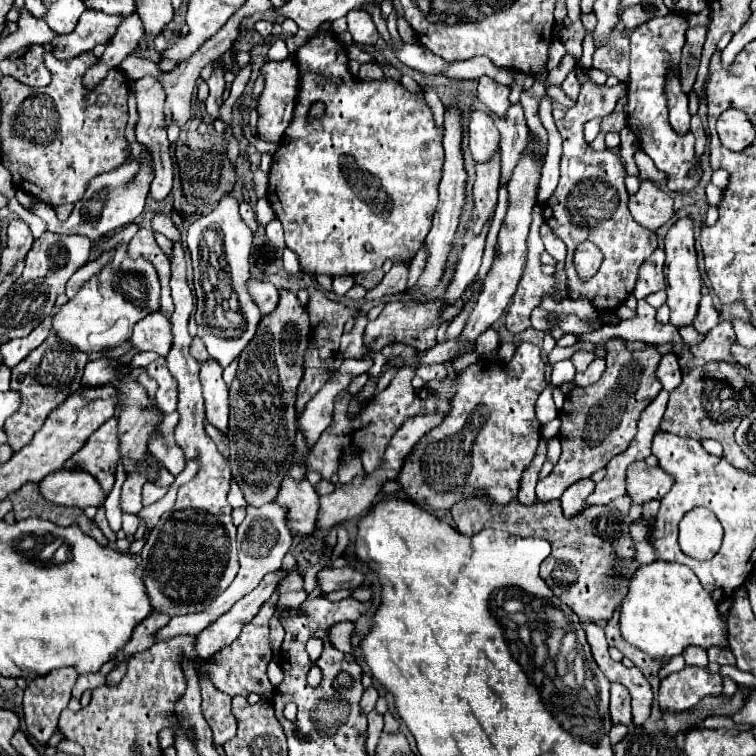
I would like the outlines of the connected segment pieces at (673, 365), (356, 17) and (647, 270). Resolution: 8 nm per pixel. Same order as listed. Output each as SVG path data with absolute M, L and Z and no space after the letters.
M672 354L662 356L656 374L658 374L658 380L662 382L662 386L668 392L676 390L680 386L680 382L682 382L682 372L680 371L680 366L678 366L678 360Z
M350 10L346 14L348 18L348 32L352 34L356 44L376 44L378 42L378 34L376 34L376 26L372 26L372 18L368 18L368 14L364 14L362 10Z
M658 248L658 250L652 252L648 262L644 262L644 266L640 268L640 278L638 278L636 288L632 292L638 300L646 298L652 292L665 289L664 267L665 252Z

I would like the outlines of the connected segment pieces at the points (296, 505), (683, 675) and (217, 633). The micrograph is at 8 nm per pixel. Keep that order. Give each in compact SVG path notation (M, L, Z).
M284 478L280 494L274 502L288 506L288 528L298 532L300 536L316 536L318 534L318 494L314 492L308 480L292 482L292 478Z
M686 666L682 672L662 678L658 688L658 704L662 710L684 712L704 696L716 696L722 692L720 674L710 674L706 668Z
M284 568L264 576L264 580L260 582L260 586L256 586L256 590L252 590L248 596L238 600L226 614L222 614L216 622L212 622L206 630L202 630L200 638L196 640L196 650L200 658L208 660L212 658L212 654L228 646L228 642L234 642L242 626L248 624L250 618L258 614L260 606L276 592L284 576L286 576Z

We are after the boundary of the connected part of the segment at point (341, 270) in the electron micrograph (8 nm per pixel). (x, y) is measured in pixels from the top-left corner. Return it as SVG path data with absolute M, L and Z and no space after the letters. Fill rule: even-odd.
M316 34L308 44L304 44L296 52L296 60L298 60L298 70L300 70L300 96L298 96L294 120L286 128L286 136L272 158L272 168L268 174L270 176L268 202L272 204L276 218L284 226L286 246L298 254L302 272L310 274L310 276L318 276L318 274L326 274L332 278L334 276L356 276L362 272L372 272L374 268L382 268L382 264L386 260L410 264L412 258L416 256L416 252L422 248L424 238L432 226L432 214L436 210L436 194L438 194L438 182L440 182L440 158L444 158L444 154L440 154L442 138L436 128L432 110L424 100L424 92L422 94L410 92L402 86L402 82L398 82L394 78L368 80L368 82L354 78L346 66L346 50L332 34ZM316 102L324 104L324 114L320 118L310 120L308 112L310 112L312 104L316 104Z

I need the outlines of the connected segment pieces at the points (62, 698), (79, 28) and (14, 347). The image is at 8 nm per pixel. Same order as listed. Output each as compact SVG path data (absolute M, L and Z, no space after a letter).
M62 668L28 682L24 690L24 720L28 732L42 746L58 730L58 716L68 706L76 678L74 670Z
M86 10L80 16L74 32L60 34L54 38L52 54L56 58L68 60L82 52L90 52L96 44L108 44L114 38L114 32L120 26L120 22L122 16L110 16L104 12Z
M40 324L30 336L20 338L20 340L10 340L8 344L2 346L2 354L4 354L4 364L14 368L22 358L26 358L34 348L38 348L50 334L50 326L48 324Z

